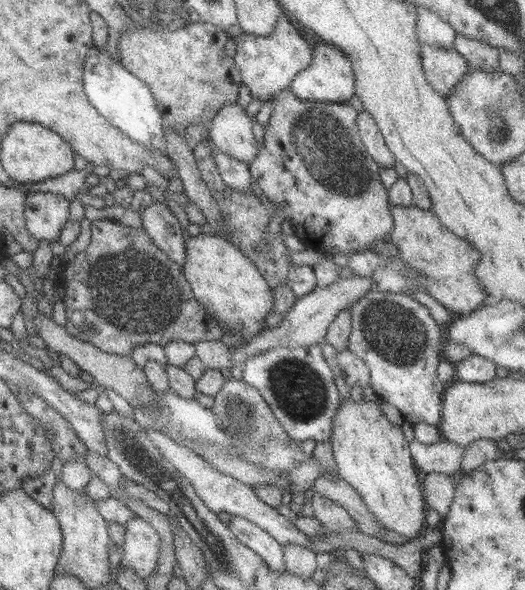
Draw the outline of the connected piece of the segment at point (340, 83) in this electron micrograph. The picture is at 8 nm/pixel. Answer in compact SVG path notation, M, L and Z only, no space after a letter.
M328 43L316 44L312 62L294 76L289 89L300 100L324 104L349 103L355 94L355 74L352 61L337 47Z

